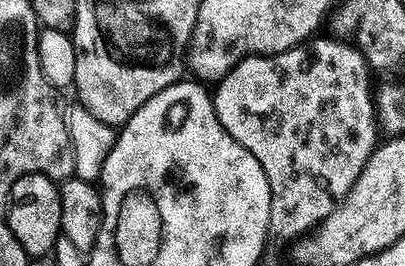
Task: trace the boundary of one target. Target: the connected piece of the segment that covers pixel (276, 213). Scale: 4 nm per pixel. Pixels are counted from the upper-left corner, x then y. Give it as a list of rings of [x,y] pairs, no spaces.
[[[314,41],[269,57],[247,57],[230,69],[213,89],[221,127],[261,163],[261,171],[265,171],[265,179],[269,179],[270,232],[290,239],[310,234],[335,210],[353,183],[357,183],[377,144],[375,98],[363,53],[351,43]]]

